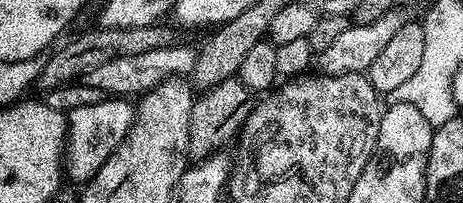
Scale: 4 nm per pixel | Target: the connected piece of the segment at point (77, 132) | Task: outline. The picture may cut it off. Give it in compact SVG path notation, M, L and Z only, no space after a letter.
M106 96L100 104L88 104L84 108L76 108L69 111L68 114L68 139L65 143L64 170L67 175L70 174L78 181L78 184L85 184L90 181L90 177L94 175L104 164L104 160L108 160L108 156L112 156L112 152L116 152L116 148L124 140L124 136L130 130L130 125L134 122L134 112L136 106L133 101L127 100L122 96Z

